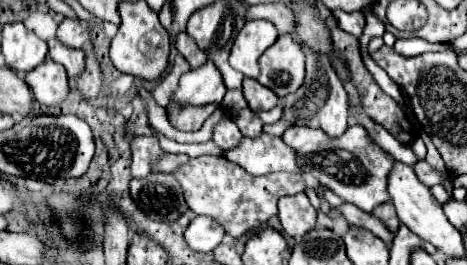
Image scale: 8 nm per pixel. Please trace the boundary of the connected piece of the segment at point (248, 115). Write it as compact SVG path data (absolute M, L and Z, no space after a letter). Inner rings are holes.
M249 107L240 110L235 116L234 121L238 125L243 136L255 138L262 132L263 124L258 117L256 117L255 112Z

